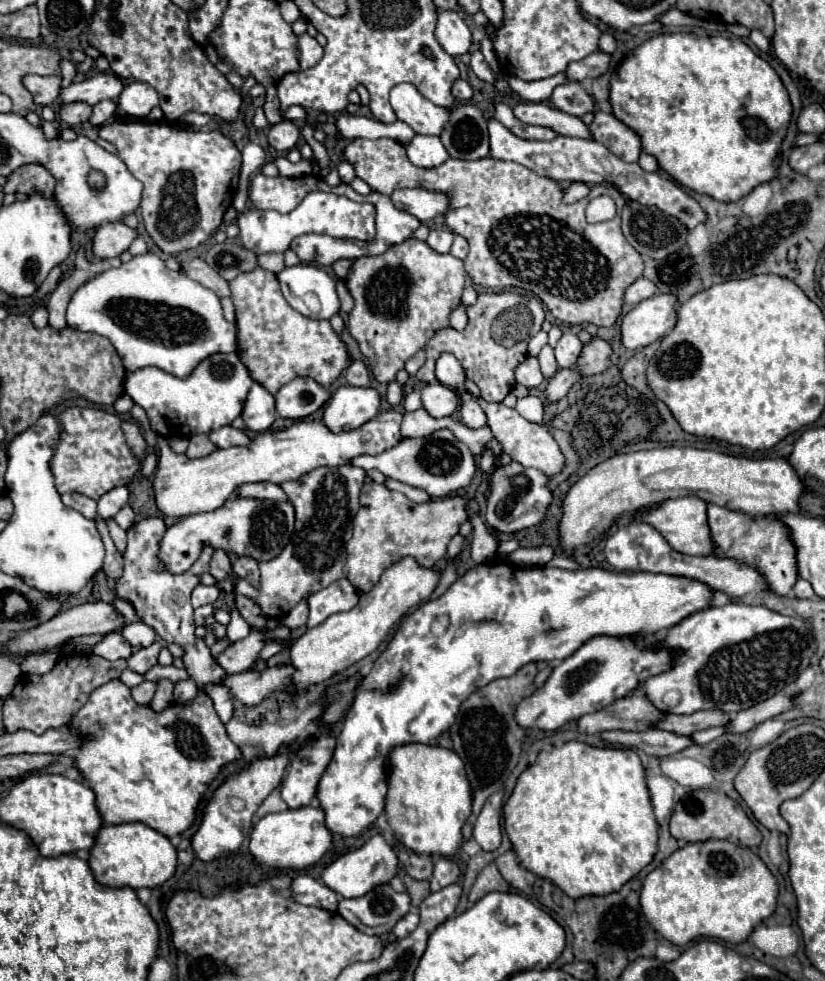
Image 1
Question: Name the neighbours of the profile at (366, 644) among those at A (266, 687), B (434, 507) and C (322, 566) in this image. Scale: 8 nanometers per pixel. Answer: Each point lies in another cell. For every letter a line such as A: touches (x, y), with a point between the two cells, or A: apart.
A: touches (290, 674)
B: touches (393, 564)
C: apart

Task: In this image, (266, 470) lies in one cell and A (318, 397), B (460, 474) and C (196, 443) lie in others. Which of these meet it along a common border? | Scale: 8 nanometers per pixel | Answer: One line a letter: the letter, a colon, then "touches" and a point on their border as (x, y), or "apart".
A: touches (303, 418)
B: touches (376, 453)
C: touches (199, 457)

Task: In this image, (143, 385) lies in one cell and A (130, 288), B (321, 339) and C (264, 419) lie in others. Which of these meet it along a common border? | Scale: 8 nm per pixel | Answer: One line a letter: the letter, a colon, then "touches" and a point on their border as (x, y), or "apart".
A: touches (172, 373)
B: touches (244, 366)
C: touches (245, 399)

